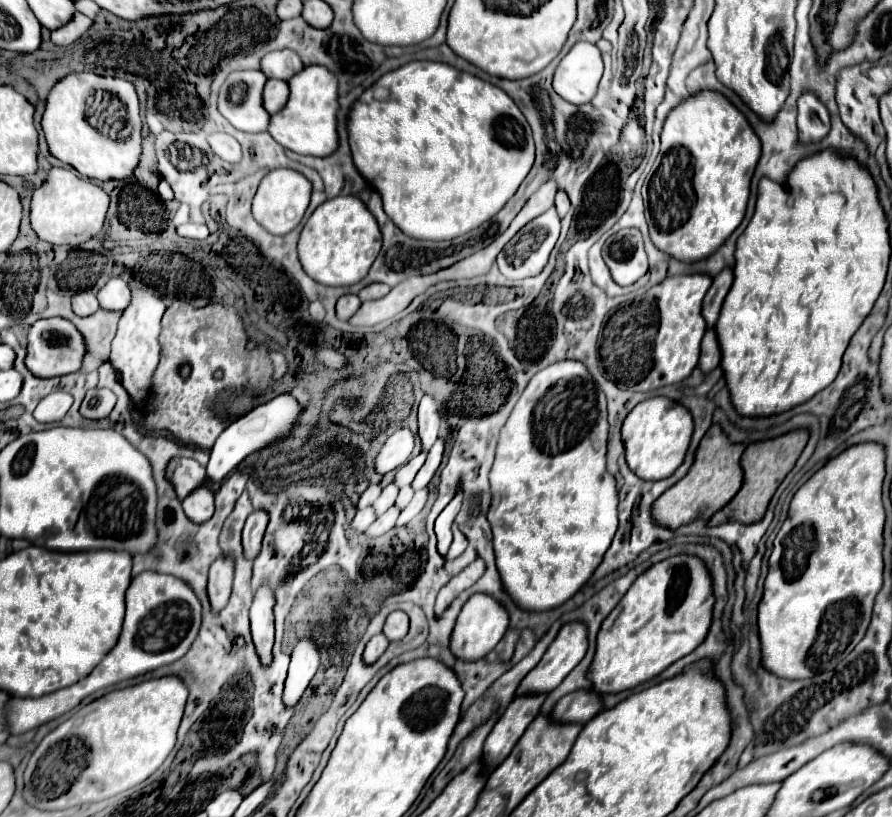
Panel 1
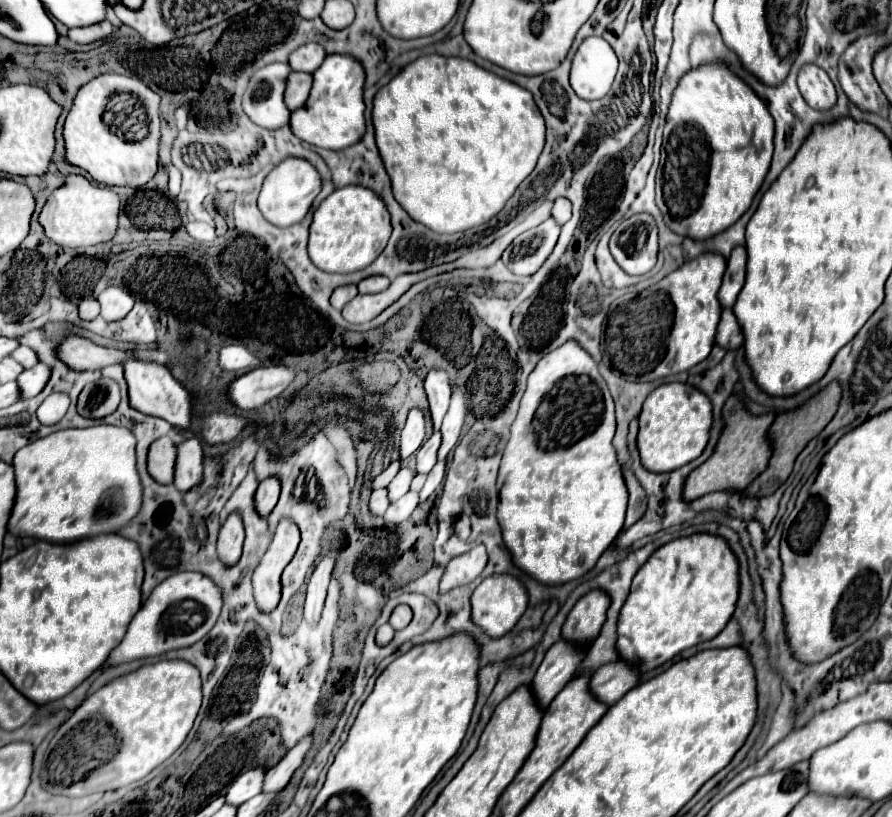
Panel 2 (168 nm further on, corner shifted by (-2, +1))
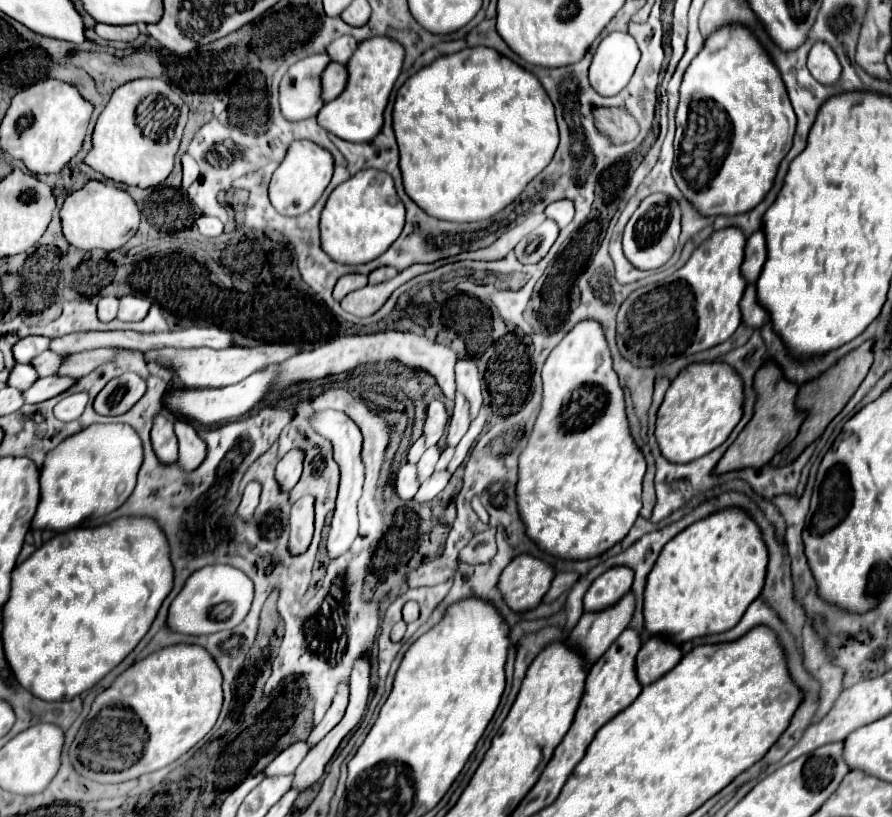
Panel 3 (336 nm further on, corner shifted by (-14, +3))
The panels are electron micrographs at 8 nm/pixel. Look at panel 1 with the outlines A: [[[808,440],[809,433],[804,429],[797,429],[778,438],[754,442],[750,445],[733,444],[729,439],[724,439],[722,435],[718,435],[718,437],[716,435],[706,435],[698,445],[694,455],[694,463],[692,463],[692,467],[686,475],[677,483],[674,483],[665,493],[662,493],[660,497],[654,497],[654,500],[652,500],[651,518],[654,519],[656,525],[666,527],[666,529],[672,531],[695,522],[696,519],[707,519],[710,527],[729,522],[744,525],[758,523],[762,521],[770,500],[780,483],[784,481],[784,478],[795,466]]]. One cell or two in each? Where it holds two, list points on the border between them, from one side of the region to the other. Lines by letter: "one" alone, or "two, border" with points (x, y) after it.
A: two, border (748, 445), (742, 451), (739, 458), (742, 471), (741, 485), (726, 504), (708, 520)

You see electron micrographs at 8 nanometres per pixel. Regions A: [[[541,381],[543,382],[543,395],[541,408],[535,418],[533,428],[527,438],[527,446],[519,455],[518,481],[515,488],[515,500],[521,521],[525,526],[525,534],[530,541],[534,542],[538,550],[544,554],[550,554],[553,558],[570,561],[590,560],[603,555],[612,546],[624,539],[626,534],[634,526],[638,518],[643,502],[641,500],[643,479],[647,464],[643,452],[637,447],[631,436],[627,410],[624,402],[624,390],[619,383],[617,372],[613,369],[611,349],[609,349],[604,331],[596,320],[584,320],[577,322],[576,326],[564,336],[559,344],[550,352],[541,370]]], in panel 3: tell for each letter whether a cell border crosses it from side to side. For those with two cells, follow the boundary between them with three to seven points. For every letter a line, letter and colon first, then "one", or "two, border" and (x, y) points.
A: one

